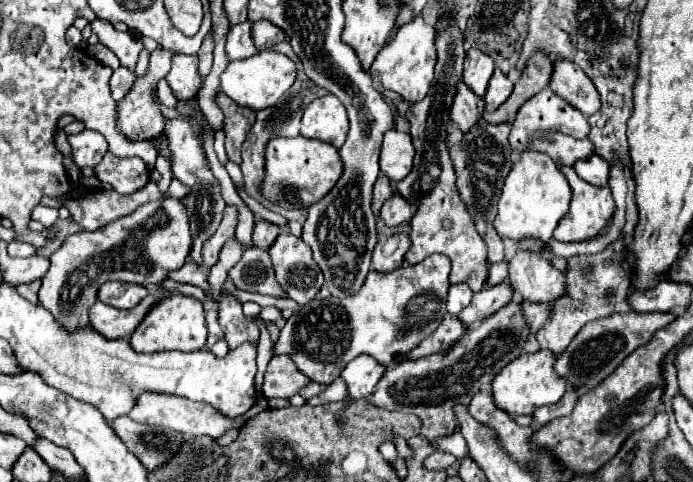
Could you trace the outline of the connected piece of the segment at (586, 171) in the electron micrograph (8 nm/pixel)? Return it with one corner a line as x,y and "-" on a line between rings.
593,154
591,158
585,158
585,160
579,160
575,162
575,172
589,184
593,186
607,186
607,180
609,180
609,162
603,160
601,156

